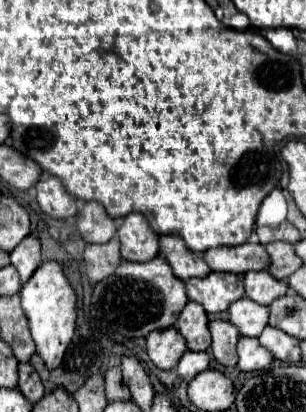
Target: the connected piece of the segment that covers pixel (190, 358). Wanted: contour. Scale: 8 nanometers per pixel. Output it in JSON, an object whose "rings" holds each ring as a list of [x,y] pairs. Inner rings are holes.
{"rings":[[[186,352],[178,366],[176,366],[176,372],[180,374],[180,378],[184,380],[194,380],[194,376],[198,376],[200,372],[208,370],[210,368],[210,354],[208,352]]]}

